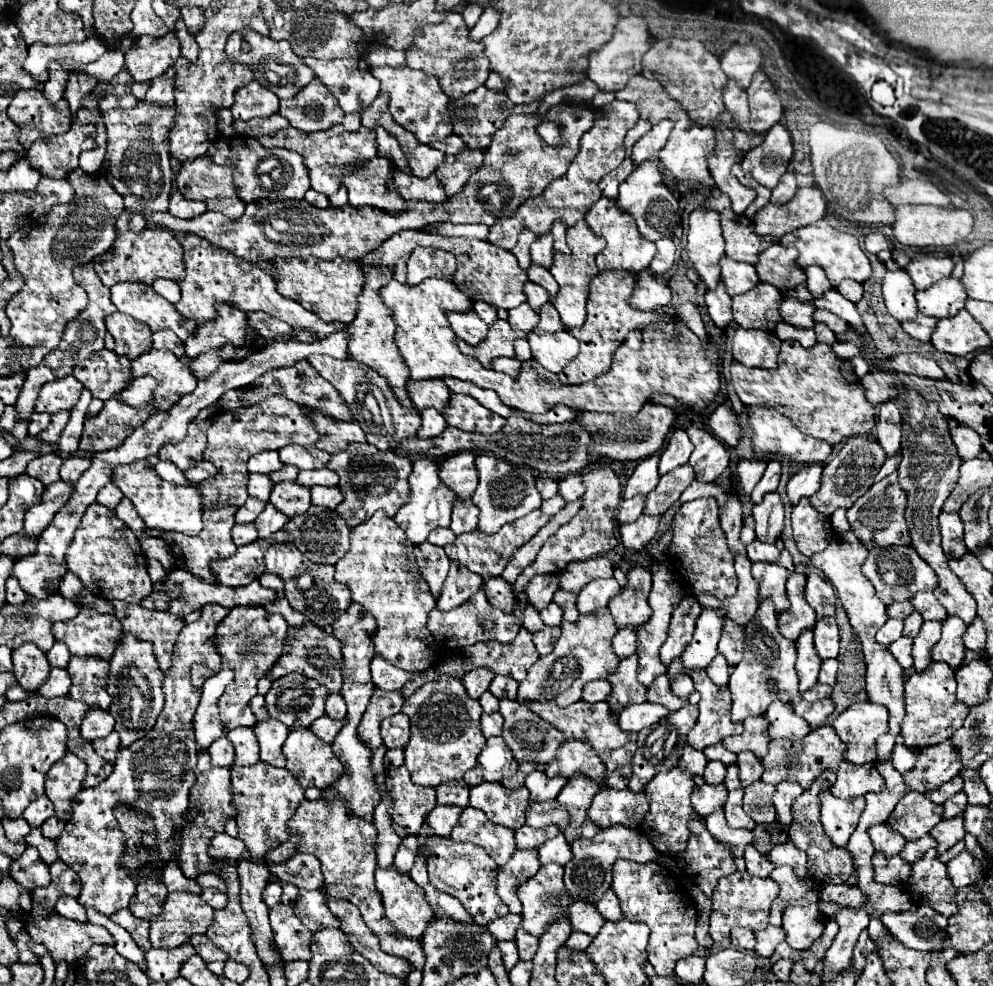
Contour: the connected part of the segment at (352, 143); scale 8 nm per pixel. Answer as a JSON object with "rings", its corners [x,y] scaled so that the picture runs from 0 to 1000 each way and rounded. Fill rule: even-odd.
{"rings":[[[339,126],[327,134],[309,134],[309,136],[301,134],[295,128],[289,128],[289,130],[281,132],[281,136],[261,140],[261,144],[271,150],[289,150],[289,152],[303,156],[307,160],[307,168],[311,172],[313,191],[327,199],[333,199],[341,193],[347,174],[355,174],[355,172],[360,172],[360,166],[368,166],[368,162],[376,162],[380,158],[378,134],[368,128],[364,128],[358,134],[349,134],[345,128]]]}

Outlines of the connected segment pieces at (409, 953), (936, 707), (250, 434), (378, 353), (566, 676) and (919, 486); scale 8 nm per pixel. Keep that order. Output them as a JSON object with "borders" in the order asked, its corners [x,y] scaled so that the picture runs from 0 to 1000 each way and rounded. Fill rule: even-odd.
{"borders":[[[[337,807],[333,811],[307,811],[297,828],[291,834],[293,844],[305,844],[305,850],[301,854],[301,864],[311,864],[321,870],[325,888],[327,888],[327,899],[331,901],[333,909],[345,909],[351,915],[355,915],[368,933],[368,937],[382,949],[384,961],[390,968],[404,970],[414,976],[418,982],[426,982],[428,970],[424,963],[424,957],[420,953],[404,951],[404,949],[394,949],[396,941],[390,935],[386,927],[386,915],[384,909],[378,901],[376,884],[380,880],[378,872],[378,852],[380,852],[380,840],[376,834],[370,834],[366,830],[360,830],[358,826],[351,824],[351,817],[343,807]]],[[[940,671],[938,677],[934,677],[934,682],[921,682],[911,692],[911,728],[907,734],[909,755],[919,761],[948,755],[970,736],[974,724],[976,718],[968,714],[962,706],[962,680],[958,680],[956,673]]],[[[269,402],[261,410],[253,414],[241,414],[241,418],[225,418],[221,420],[212,434],[208,436],[208,454],[204,465],[215,469],[221,475],[221,483],[202,489],[204,511],[208,513],[225,513],[237,511],[243,513],[249,507],[249,469],[255,460],[265,456],[281,456],[289,450],[315,452],[321,446],[321,438],[313,426],[309,426],[309,416],[301,410],[293,410],[287,402]]],[[[364,268],[364,272],[370,278],[370,284],[368,284],[366,296],[362,300],[362,316],[351,331],[351,361],[364,369],[374,371],[378,377],[386,379],[392,385],[394,394],[398,396],[398,402],[402,406],[406,406],[406,410],[418,414],[408,396],[408,389],[412,385],[412,375],[406,369],[406,363],[404,363],[400,351],[396,349],[398,327],[394,325],[394,316],[384,308],[384,302],[382,302],[382,292],[386,292],[394,284],[394,276],[388,272],[378,272],[378,270],[368,270],[368,268]]],[[[603,619],[597,625],[585,625],[581,631],[565,633],[565,647],[561,649],[555,663],[545,665],[527,692],[523,692],[523,712],[543,710],[559,712],[561,716],[573,716],[585,710],[585,700],[595,690],[611,690],[623,675],[623,667],[615,657],[615,649],[621,643],[621,635],[613,619]]],[[[909,391],[909,404],[913,410],[911,426],[909,426],[909,446],[907,446],[907,471],[905,471],[905,491],[913,499],[913,531],[917,538],[917,554],[925,560],[925,564],[942,578],[946,584],[946,592],[940,598],[942,606],[950,613],[954,623],[966,625],[970,631],[978,633],[982,627],[982,609],[972,598],[970,590],[958,580],[954,574],[954,564],[948,556],[948,544],[946,544],[946,521],[950,515],[950,509],[956,505],[964,485],[966,485],[966,473],[968,462],[958,446],[956,440],[956,424],[946,420],[946,410],[940,406],[934,406],[927,402],[925,396],[917,391]]]]}

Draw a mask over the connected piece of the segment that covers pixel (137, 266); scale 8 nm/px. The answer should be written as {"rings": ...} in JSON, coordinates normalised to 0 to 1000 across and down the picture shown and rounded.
{"rings":[[[146,231],[144,235],[124,235],[118,239],[110,256],[96,266],[96,276],[102,286],[112,292],[118,286],[146,286],[154,288],[158,282],[184,282],[184,252],[168,231]]]}

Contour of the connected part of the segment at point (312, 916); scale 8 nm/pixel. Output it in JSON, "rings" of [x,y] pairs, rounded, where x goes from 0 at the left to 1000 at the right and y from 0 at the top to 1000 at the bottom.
{"rings":[[[301,903],[299,913],[295,915],[297,929],[313,943],[319,945],[323,941],[341,941],[341,933],[333,927],[327,917],[327,909],[323,903]]]}

